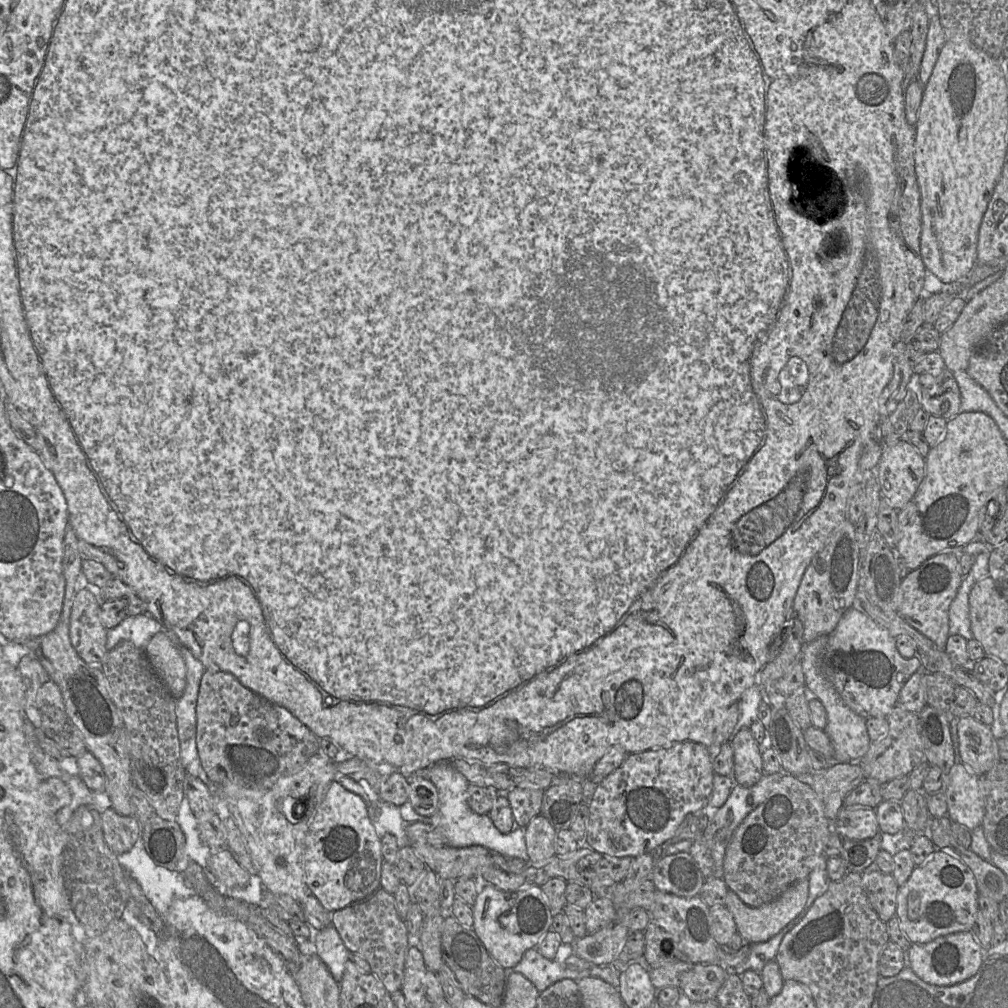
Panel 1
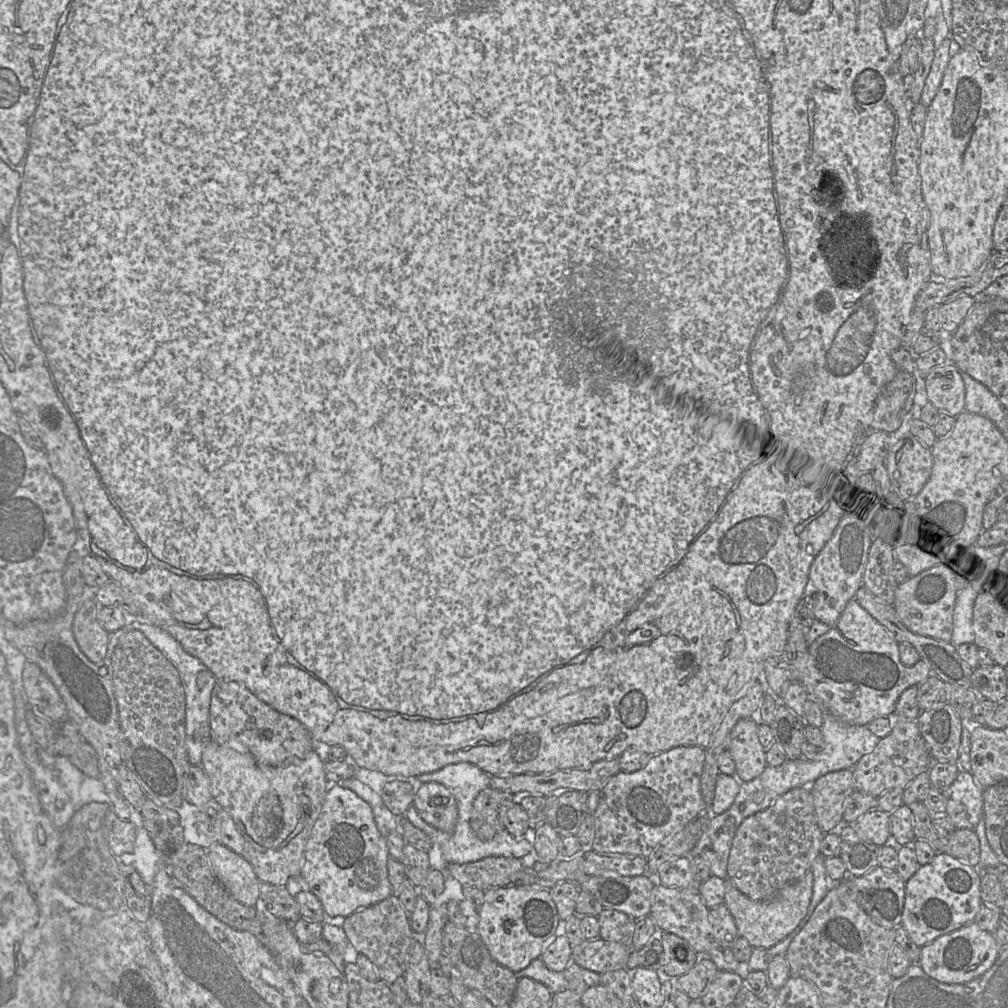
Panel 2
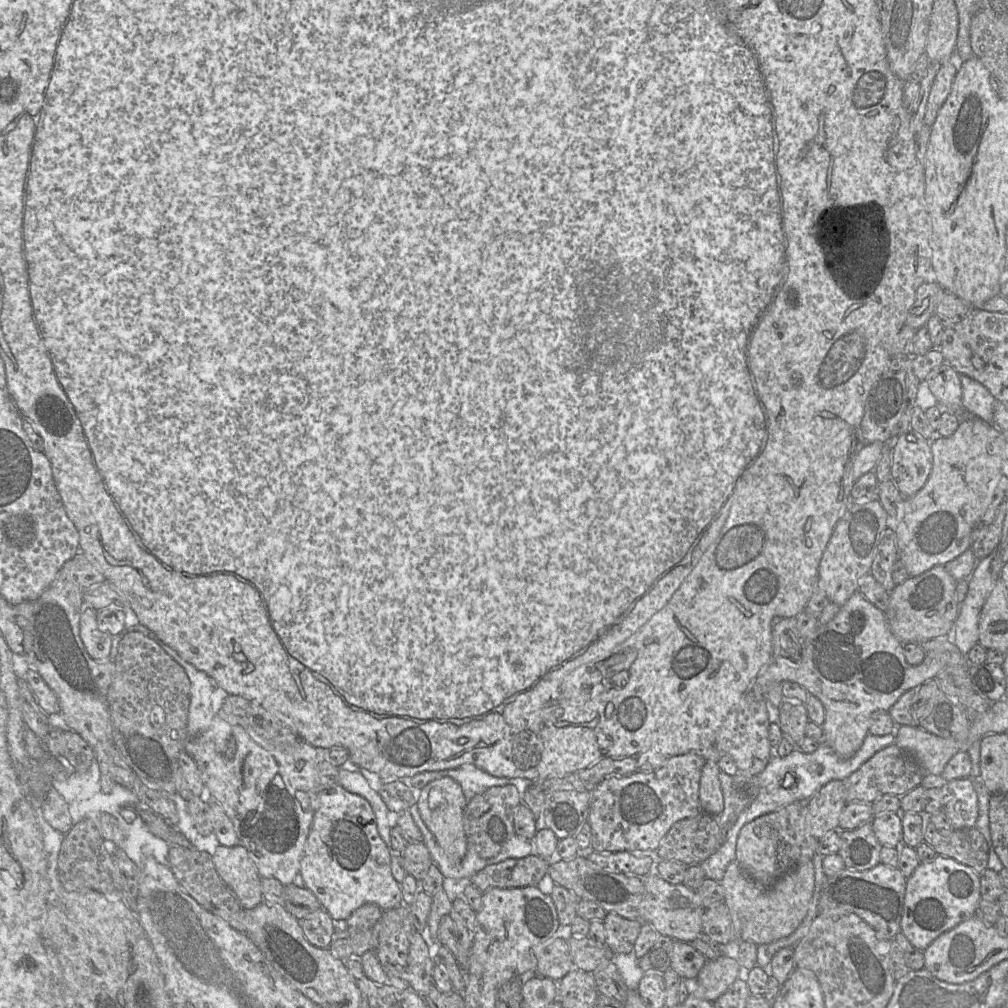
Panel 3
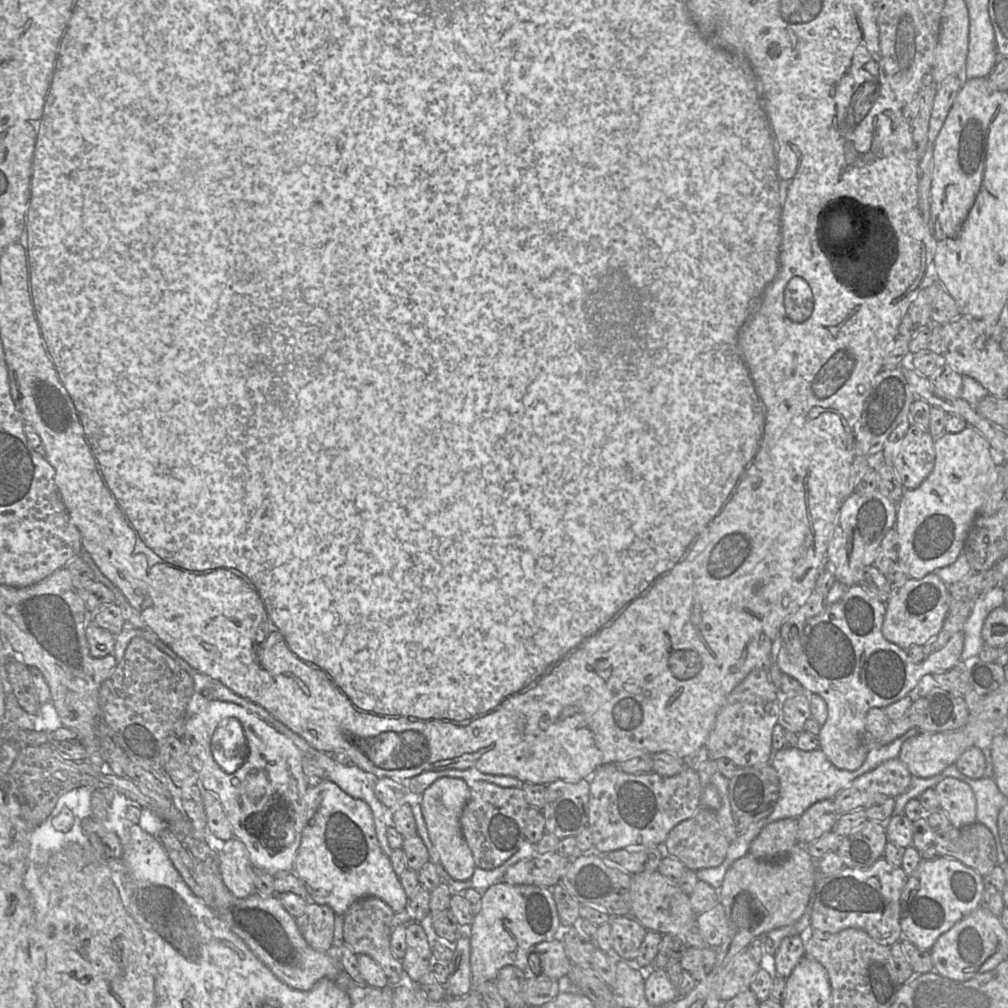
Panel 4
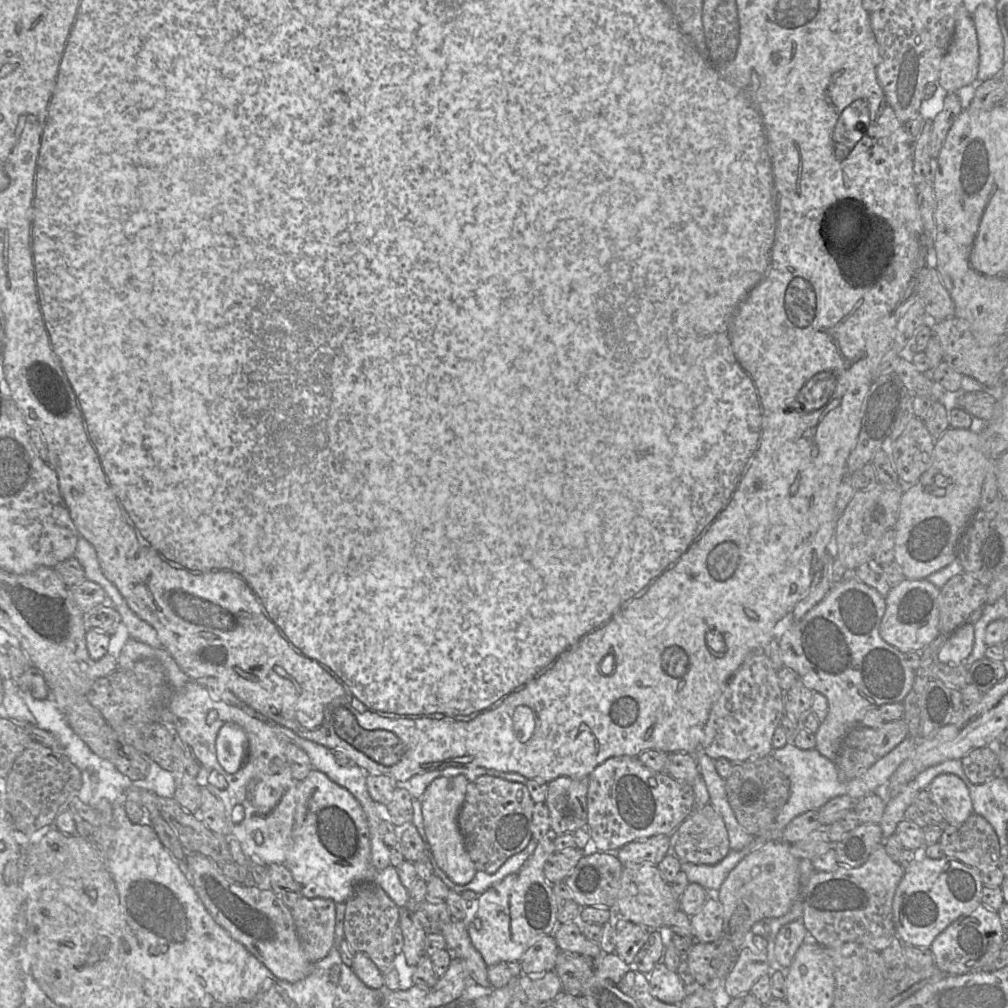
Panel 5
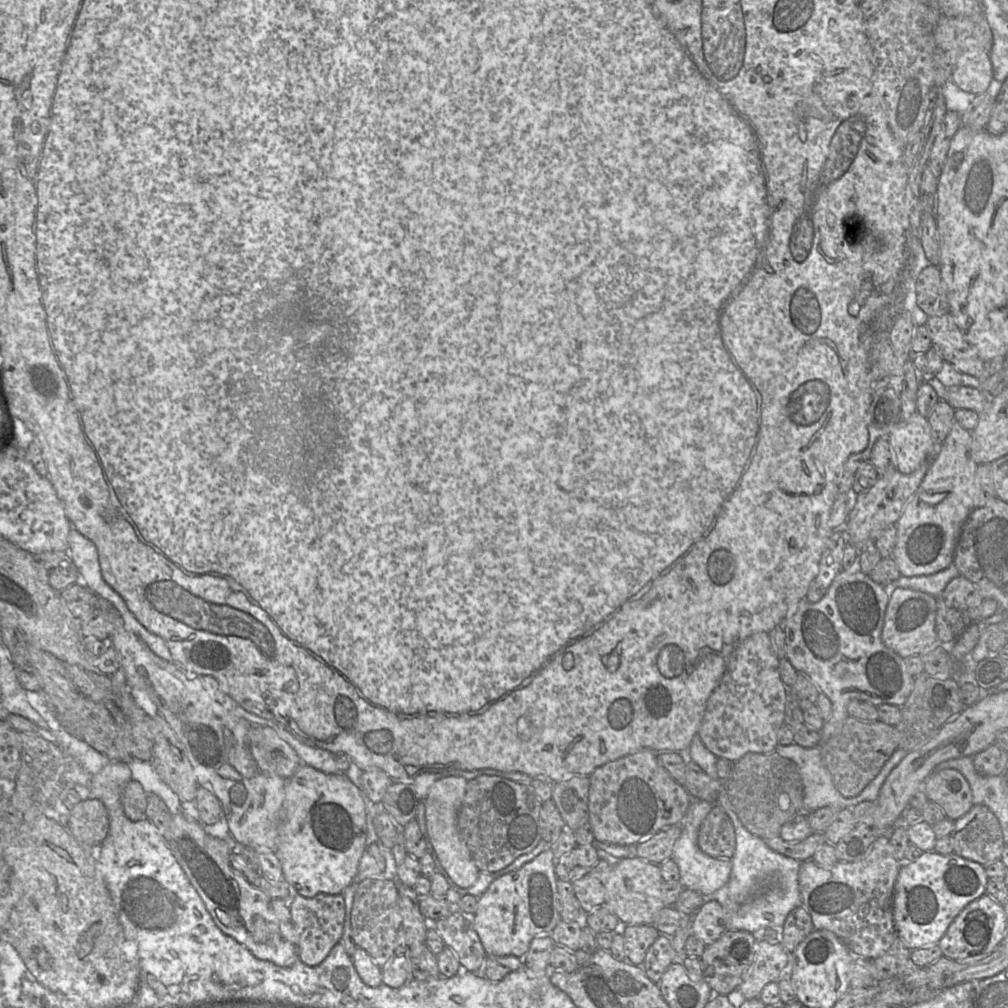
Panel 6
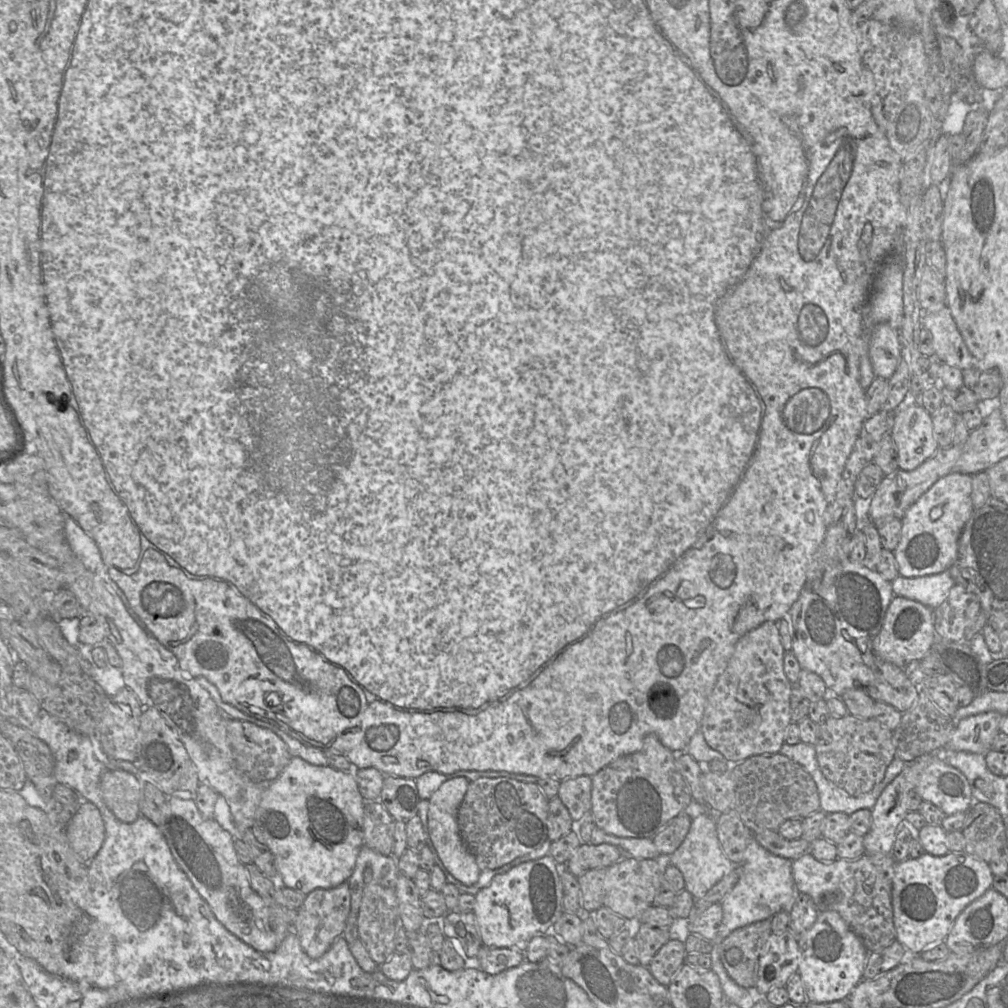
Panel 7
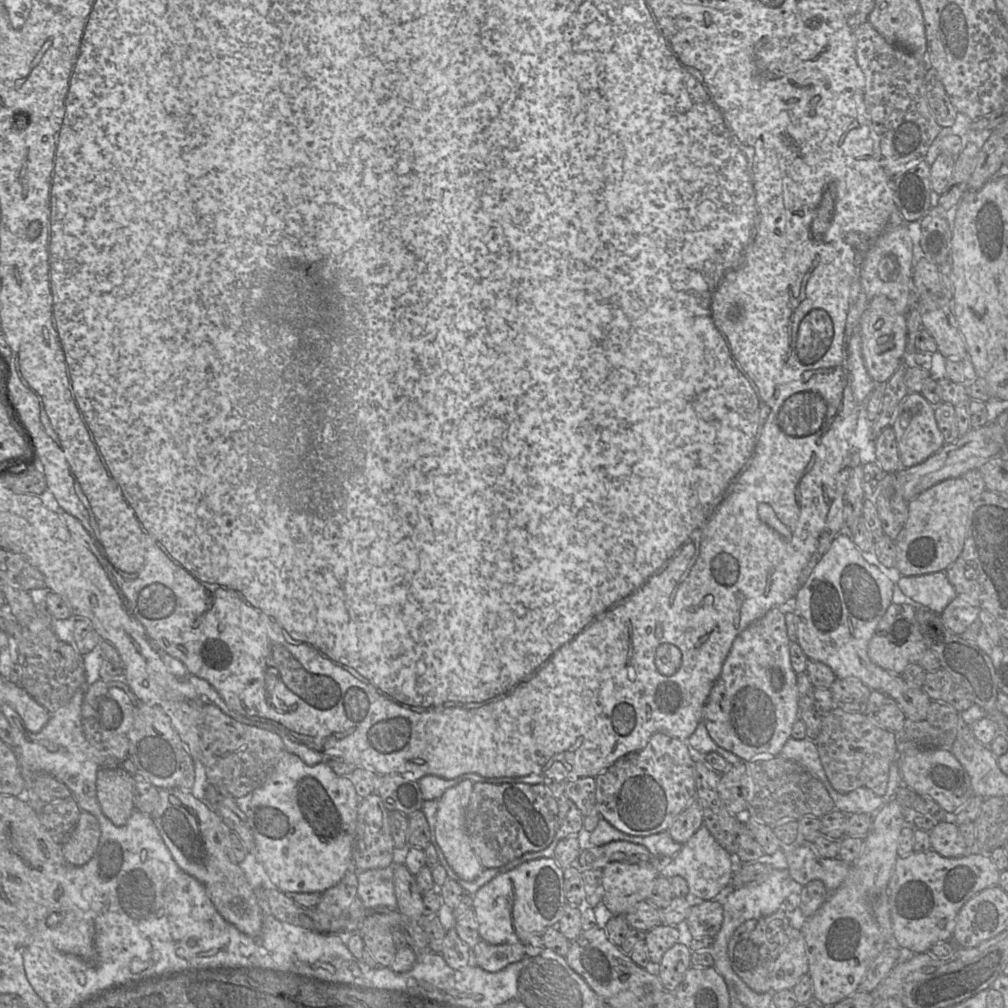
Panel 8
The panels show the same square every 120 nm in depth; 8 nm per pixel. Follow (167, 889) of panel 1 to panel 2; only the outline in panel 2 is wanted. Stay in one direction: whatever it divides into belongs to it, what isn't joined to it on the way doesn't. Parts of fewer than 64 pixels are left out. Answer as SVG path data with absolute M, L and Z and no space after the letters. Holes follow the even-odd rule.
M131 806L131 817L129 819L137 827L137 835L134 850L131 853L125 853L118 858L125 865L133 866L139 873L147 887L151 887L156 873L161 867L164 867L162 857L157 851L151 837L145 828L143 828L143 818L137 809Z

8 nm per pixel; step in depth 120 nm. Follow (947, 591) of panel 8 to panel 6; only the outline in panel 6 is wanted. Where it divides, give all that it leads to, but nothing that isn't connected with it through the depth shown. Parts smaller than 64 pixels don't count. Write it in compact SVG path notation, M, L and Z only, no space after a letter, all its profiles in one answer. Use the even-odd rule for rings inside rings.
M951 564L946 569L930 575L912 577L901 575L897 580L888 583L885 587L888 589L896 587L912 589L937 598L945 589L946 585L958 575L959 572L957 568L954 564Z

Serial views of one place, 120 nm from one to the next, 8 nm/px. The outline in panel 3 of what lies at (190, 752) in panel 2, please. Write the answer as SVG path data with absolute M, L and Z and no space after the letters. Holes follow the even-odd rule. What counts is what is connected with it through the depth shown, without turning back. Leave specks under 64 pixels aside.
M138 623L136 625L125 627L119 634L112 636L111 643L111 652L110 659L114 659L118 653L118 647L121 639L130 631L139 631L148 636L150 639L154 640L169 656L171 656L187 673L190 680L190 705L188 710L188 723L187 723L187 731L188 731L188 740L195 738L199 734L201 734L204 730L206 730L216 712L222 707L222 704L228 695L232 695L228 693L224 688L222 688L212 677L210 677L206 672L198 669L191 662L184 659L174 648L170 645L162 641L155 632L149 629L142 623Z

